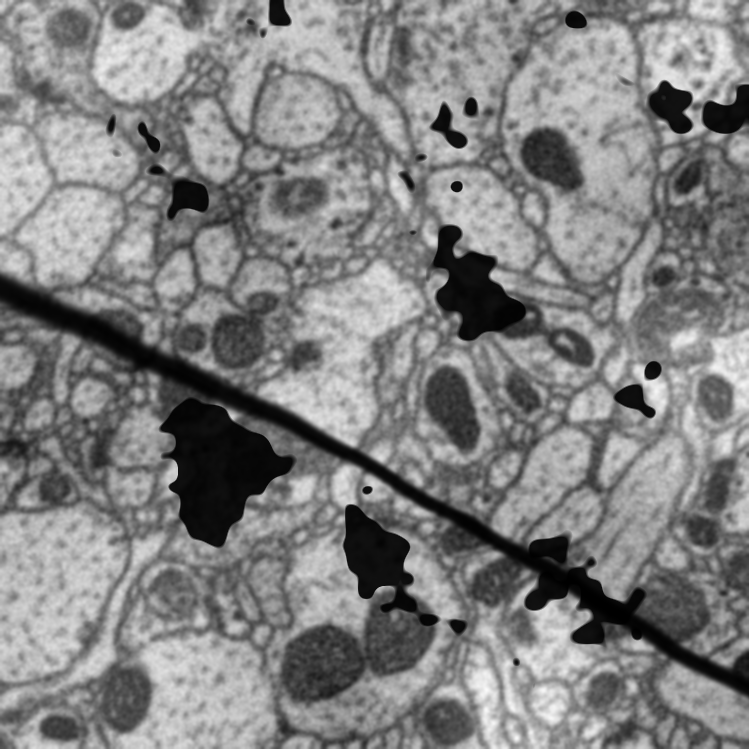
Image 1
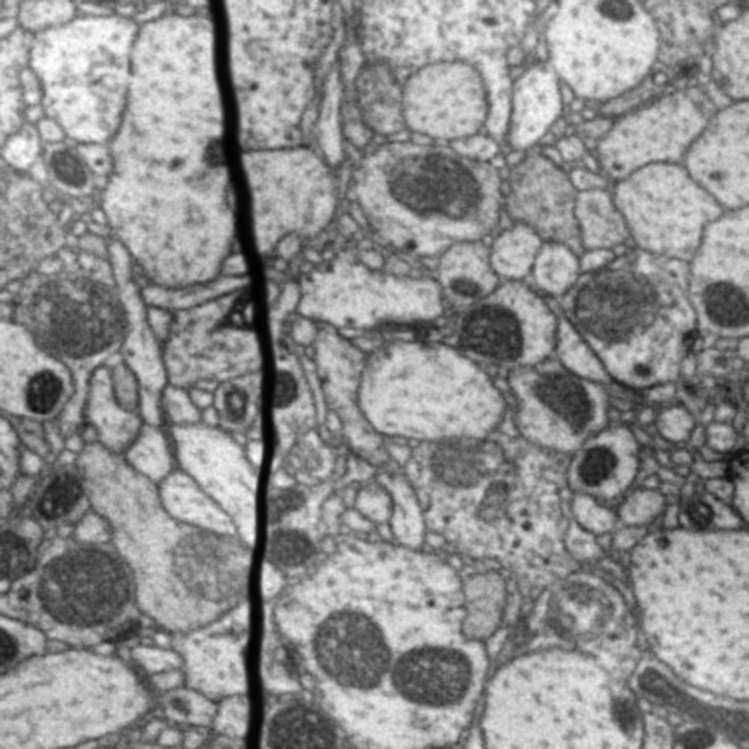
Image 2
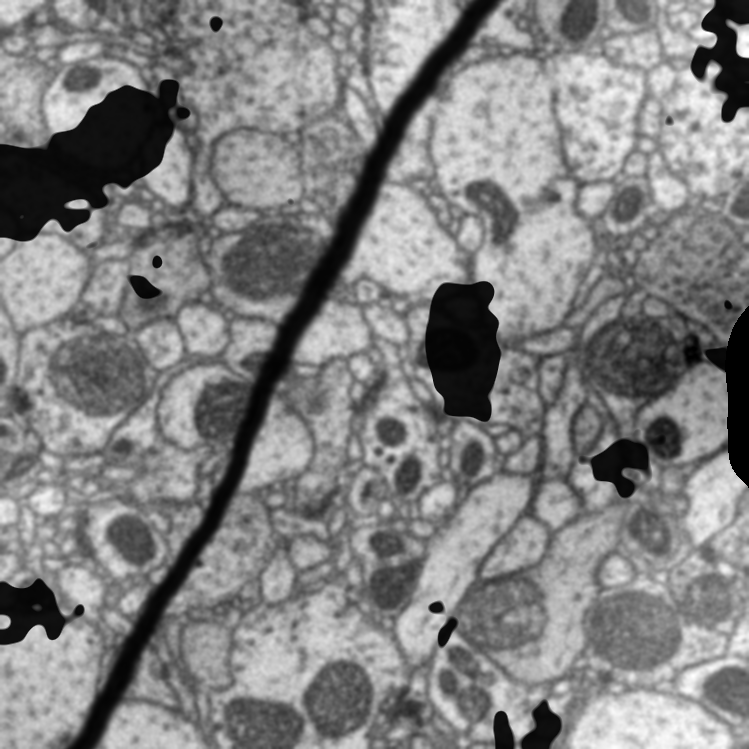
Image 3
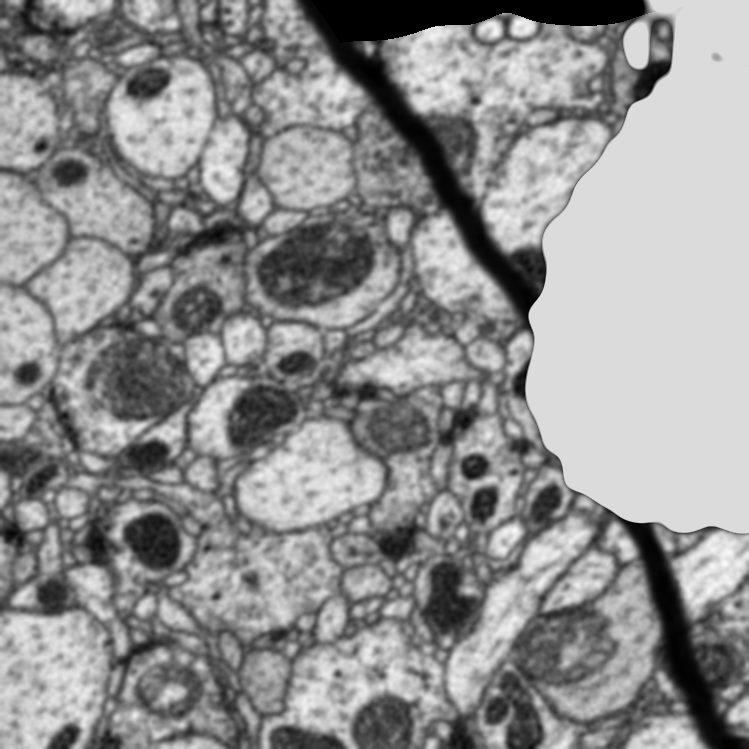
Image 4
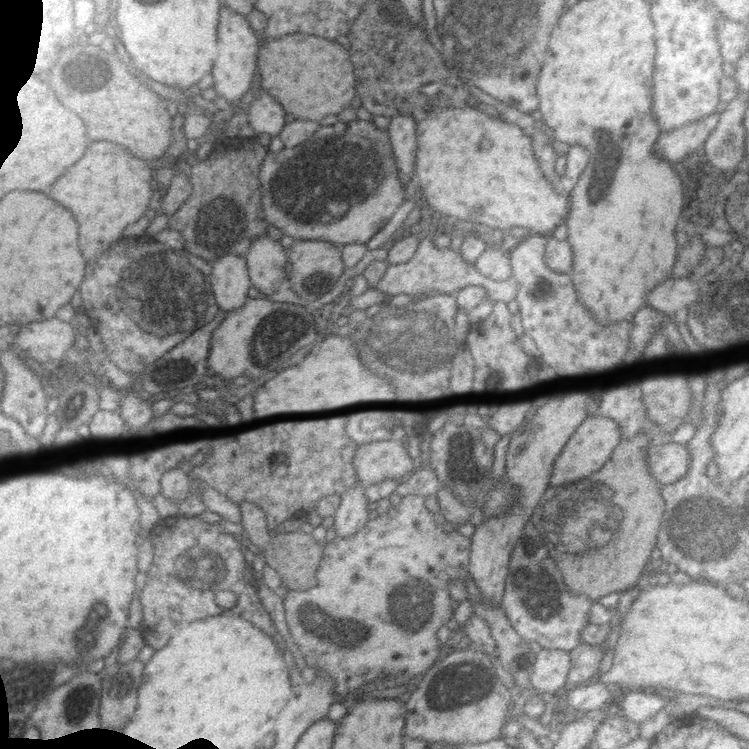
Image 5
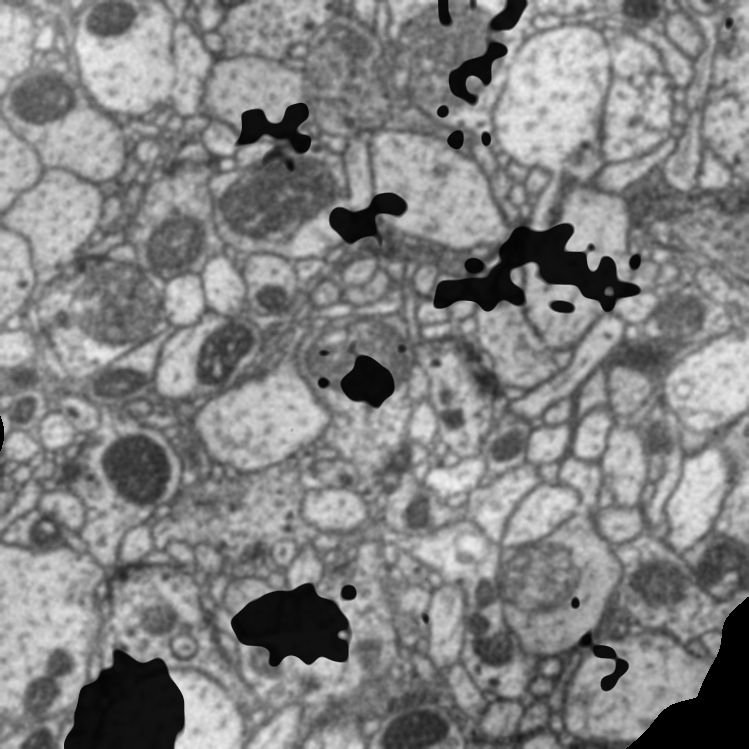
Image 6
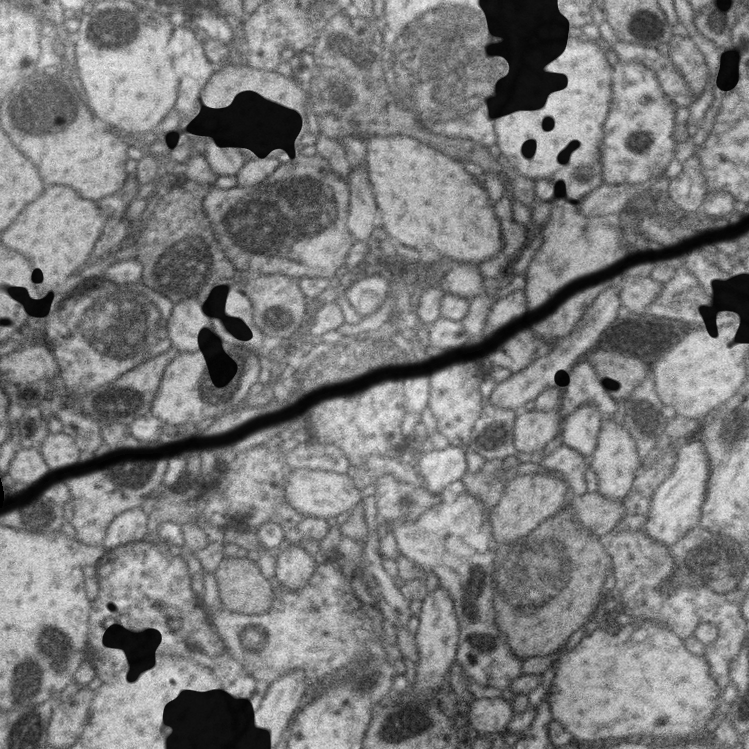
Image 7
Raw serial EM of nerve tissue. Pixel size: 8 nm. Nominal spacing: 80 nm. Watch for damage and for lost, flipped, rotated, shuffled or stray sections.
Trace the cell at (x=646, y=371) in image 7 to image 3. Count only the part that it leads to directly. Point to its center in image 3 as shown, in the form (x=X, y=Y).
(x=588, y=424)

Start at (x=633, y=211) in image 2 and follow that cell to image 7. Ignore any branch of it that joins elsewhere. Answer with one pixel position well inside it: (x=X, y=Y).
(x=57, y=234)

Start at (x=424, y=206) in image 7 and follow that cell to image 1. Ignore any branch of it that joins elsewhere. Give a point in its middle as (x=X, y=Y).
(x=479, y=212)

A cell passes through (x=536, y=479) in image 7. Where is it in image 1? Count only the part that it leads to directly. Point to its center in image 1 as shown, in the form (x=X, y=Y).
(x=582, y=511)

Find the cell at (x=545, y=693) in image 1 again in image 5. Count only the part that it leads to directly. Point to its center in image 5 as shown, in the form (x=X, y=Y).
(x=549, y=675)

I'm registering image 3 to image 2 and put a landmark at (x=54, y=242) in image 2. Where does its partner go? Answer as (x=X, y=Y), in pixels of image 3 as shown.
(x=648, y=280)

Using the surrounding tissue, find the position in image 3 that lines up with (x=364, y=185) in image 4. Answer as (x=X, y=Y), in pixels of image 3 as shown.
(x=309, y=189)

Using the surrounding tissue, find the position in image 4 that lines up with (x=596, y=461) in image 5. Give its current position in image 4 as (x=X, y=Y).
(x=583, y=594)

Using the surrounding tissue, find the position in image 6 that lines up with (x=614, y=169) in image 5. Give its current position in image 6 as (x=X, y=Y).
(x=572, y=193)

